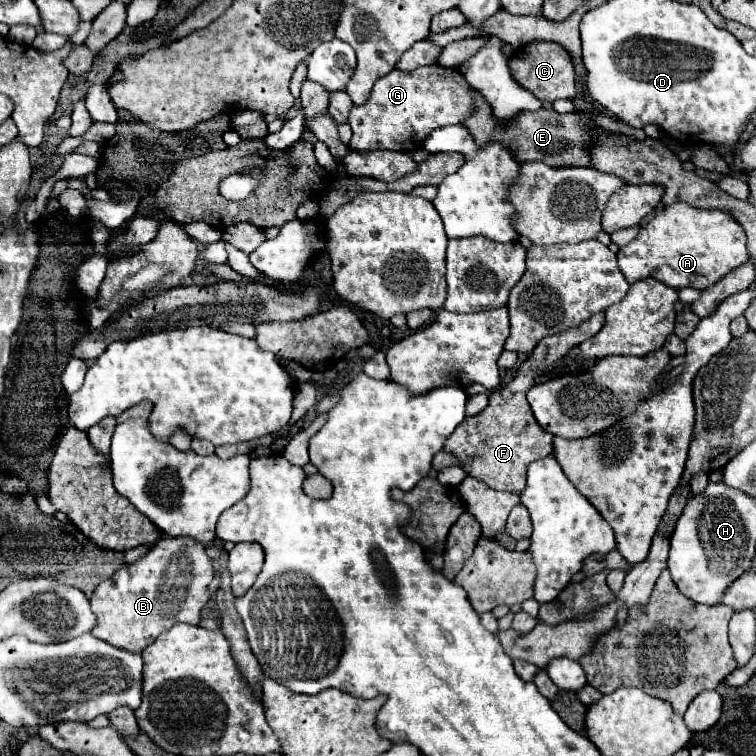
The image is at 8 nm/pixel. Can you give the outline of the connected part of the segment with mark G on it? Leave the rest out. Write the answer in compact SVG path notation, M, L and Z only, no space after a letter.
M442 65L418 67L410 73L390 71L380 77L364 105L354 105L348 115L352 127L350 149L354 151L376 151L376 149L396 149L414 151L420 149L426 135L444 125L460 123L472 111L472 95L466 93L466 79L458 69L448 69Z

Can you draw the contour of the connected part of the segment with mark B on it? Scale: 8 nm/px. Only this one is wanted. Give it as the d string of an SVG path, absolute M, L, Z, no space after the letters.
M166 537L166 539L158 539L152 549L138 559L132 565L124 565L122 569L118 569L112 577L104 579L92 599L92 611L98 619L96 627L92 629L92 635L98 639L104 639L116 647L122 649L130 649L134 653L140 653L144 647L148 647L150 643L154 643L154 639L170 629L170 625L174 623L190 623L190 625L198 625L200 623L200 613L202 607L206 605L206 601L210 599L208 595L208 583L214 579L214 569L212 569L212 559L206 555L206 547L198 541L194 541L192 537Z

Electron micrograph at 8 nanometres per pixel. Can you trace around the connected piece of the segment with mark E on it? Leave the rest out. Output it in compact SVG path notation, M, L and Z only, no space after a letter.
M472 89L472 95L474 95L474 111L462 121L462 125L470 131L470 135L476 139L476 143L480 147L488 145L488 143L500 143L504 145L512 157L518 161L518 163L524 163L524 161L542 161L550 167L562 167L562 165L578 165L578 167L584 167L588 165L588 155L586 155L586 147L588 147L588 141L590 141L590 125L596 125L604 131L616 131L616 133L626 133L634 139L646 139L648 135L644 133L644 129L636 129L636 127L630 127L614 117L608 117L608 115L586 115L586 113L566 113L566 115L560 115L556 113L554 109L552 111L546 111L546 109L538 109L538 111L522 111L518 113L514 119L510 121L498 121L492 113L492 107L490 103L484 99L484 95L476 89Z

